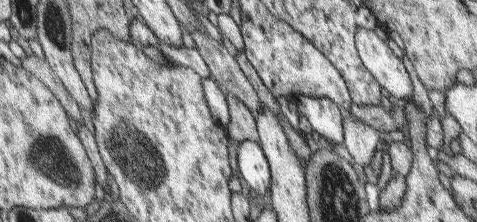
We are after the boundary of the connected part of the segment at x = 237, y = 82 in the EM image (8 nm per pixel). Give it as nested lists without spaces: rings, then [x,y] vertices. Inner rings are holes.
[[[202,31],[192,32],[190,35],[196,51],[210,70],[209,77],[220,90],[234,95],[255,119],[262,109],[261,104],[254,89],[238,68],[235,57],[232,57],[222,44]]]

